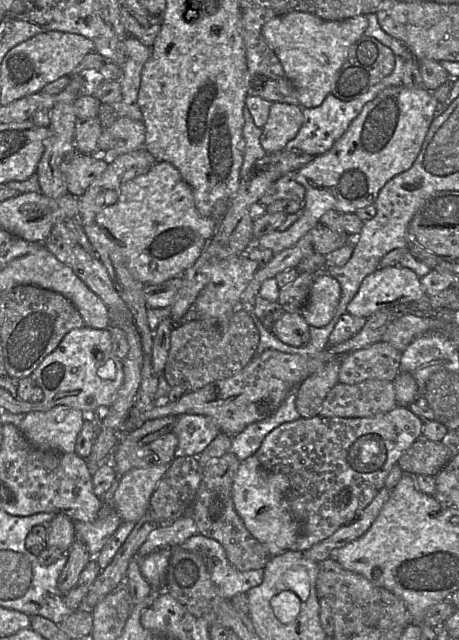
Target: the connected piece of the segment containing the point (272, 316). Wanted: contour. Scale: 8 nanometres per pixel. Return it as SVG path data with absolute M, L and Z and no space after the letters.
M276 309L262 319L263 324L283 343L299 347L310 340L309 325L300 312Z

